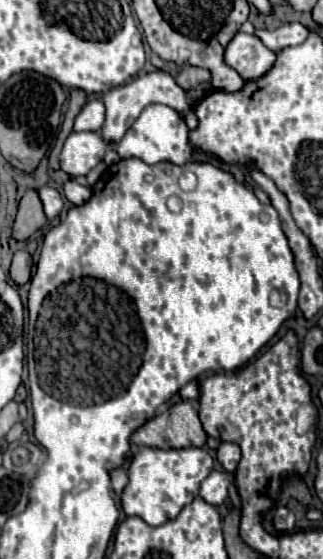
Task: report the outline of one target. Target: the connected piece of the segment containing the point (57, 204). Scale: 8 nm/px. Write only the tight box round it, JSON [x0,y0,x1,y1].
[39,186,63,220]

